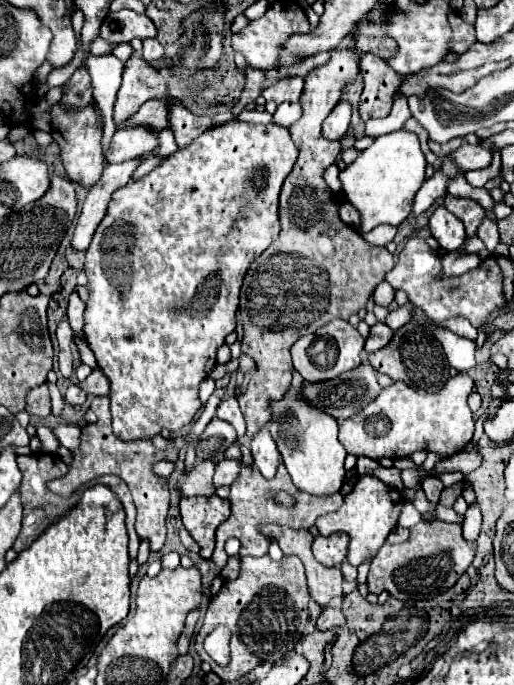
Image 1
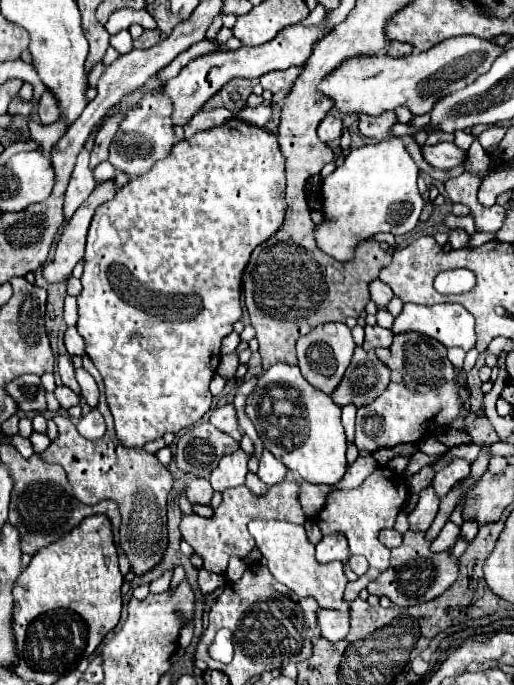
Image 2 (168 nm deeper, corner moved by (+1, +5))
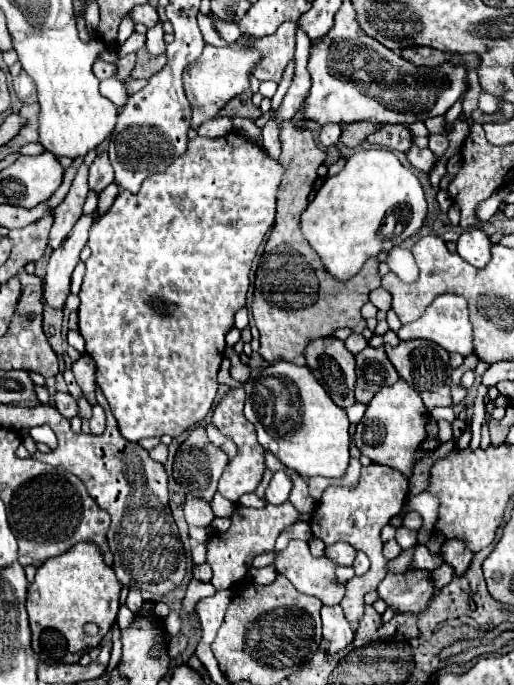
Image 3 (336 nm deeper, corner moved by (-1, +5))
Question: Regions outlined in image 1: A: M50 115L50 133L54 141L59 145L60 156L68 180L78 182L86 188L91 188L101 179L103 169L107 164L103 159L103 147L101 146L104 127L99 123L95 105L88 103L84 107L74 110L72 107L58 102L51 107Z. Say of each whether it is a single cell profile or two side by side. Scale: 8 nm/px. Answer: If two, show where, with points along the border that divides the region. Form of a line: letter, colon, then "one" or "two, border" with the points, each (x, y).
A: one

